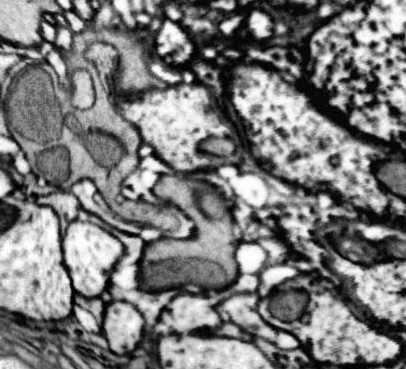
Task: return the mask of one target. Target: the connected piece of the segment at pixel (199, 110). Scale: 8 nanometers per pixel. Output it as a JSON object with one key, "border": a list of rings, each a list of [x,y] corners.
{"border":[[[199,82],[175,84],[167,86],[165,90],[147,90],[141,96],[119,104],[119,112],[139,130],[141,140],[155,150],[157,158],[169,164],[175,172],[195,172],[203,168],[215,168],[219,164],[239,164],[237,154],[219,158],[199,150],[199,144],[209,136],[229,136],[239,140],[233,124],[225,118],[225,114],[213,108],[211,90]]]}

